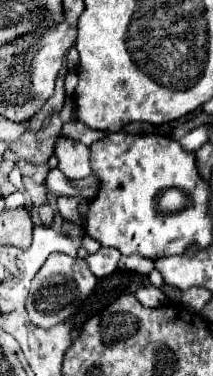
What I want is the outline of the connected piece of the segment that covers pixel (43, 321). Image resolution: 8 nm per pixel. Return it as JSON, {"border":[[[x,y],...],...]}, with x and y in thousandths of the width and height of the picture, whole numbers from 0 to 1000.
{"border":[[[239,673],[230,689],[202,699],[192,721],[146,747],[136,790],[117,806],[146,859],[174,870],[230,875],[249,864],[315,854],[352,832],[362,811],[380,811],[380,801],[446,769],[446,753],[455,753],[455,737],[418,721],[418,710],[390,689],[371,689],[371,684],[343,689],[305,673]]]}

